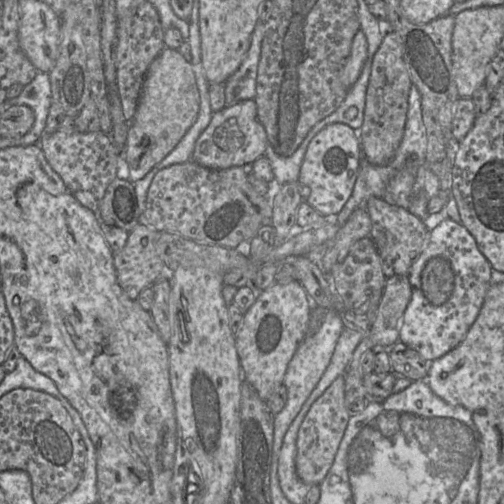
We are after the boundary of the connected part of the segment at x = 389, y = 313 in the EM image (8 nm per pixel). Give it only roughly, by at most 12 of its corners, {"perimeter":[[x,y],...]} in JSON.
{"perimeter":[[408,276],[387,278],[361,343],[391,347],[411,300]]}

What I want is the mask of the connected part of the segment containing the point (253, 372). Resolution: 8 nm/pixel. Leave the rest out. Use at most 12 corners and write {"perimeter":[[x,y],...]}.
{"perimeter":[[297,280],[259,291],[235,334],[243,379],[267,401],[308,334]]}

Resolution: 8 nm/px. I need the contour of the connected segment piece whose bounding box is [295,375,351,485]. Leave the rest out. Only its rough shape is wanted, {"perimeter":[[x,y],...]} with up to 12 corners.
{"perimeter":[[345,377],[312,404],[297,436],[296,472],[320,485],[351,413]]}

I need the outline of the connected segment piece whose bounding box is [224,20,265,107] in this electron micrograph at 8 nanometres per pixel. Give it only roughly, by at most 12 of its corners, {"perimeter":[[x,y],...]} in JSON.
{"perimeter":[[258,20],[249,50],[227,79],[225,106],[256,96],[265,25]]}

